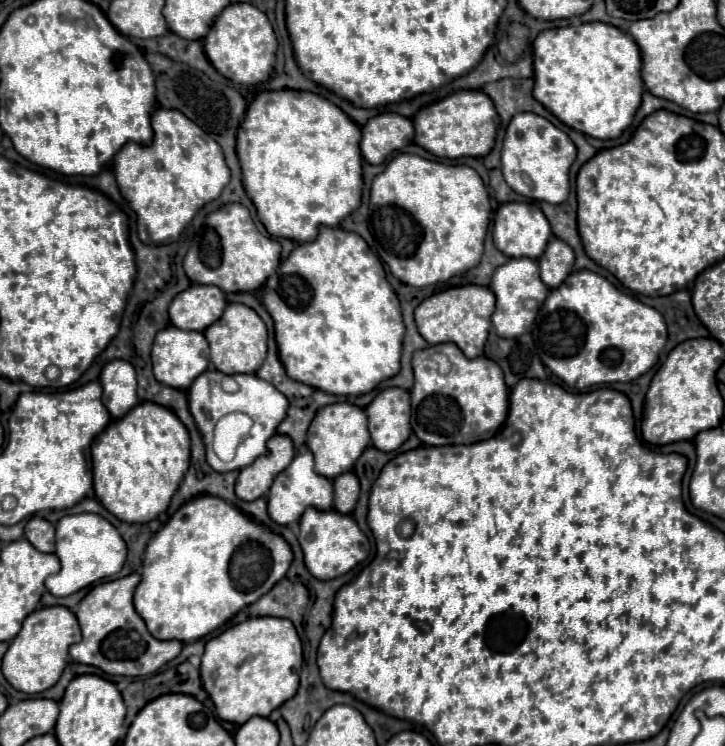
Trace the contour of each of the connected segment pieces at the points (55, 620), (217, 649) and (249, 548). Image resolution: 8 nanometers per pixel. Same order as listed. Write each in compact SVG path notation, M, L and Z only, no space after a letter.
M64 606L38 608L24 620L22 630L10 642L10 648L2 660L2 674L20 692L44 692L52 688L62 676L68 658L68 646L74 642L80 642L80 626L72 610Z
M258 616L228 628L206 644L200 678L218 716L232 724L244 724L252 716L268 718L272 710L290 700L298 690L300 668L302 642L294 624L286 618Z
M196 496L186 502L150 540L144 554L142 580L134 592L134 608L158 640L194 642L220 628L244 606L250 606L264 596L288 572L290 564L292 550L282 536L266 530L262 524L254 522L218 496Z

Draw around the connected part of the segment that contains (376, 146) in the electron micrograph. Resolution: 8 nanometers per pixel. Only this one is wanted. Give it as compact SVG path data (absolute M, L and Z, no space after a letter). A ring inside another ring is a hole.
M380 114L362 128L360 150L366 162L382 164L392 152L402 150L414 138L414 124L400 114Z

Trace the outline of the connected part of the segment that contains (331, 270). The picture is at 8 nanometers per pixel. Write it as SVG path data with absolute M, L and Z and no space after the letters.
M322 226L314 242L296 246L276 274L266 280L264 306L274 320L278 354L292 380L336 396L362 396L400 372L404 338L400 302L394 294L392 304L392 286L386 282L380 260L354 232Z

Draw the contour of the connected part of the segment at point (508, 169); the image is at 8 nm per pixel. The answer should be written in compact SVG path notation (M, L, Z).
M522 112L508 124L502 146L502 174L514 192L538 202L562 204L570 192L568 170L574 160L576 146L546 118L532 112Z

